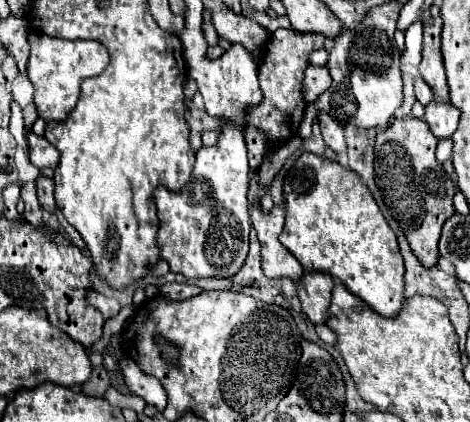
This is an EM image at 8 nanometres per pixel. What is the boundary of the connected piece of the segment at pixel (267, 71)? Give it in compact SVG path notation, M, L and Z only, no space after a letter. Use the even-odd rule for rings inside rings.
M278 28L272 34L272 40L268 42L268 46L264 48L264 58L262 64L258 66L260 74L260 88L264 92L264 100L260 106L250 108L250 116L248 116L248 126L256 126L260 128L268 140L270 146L266 150L272 152L272 144L280 144L284 142L288 136L296 136L298 128L300 128L300 120L304 114L304 98L302 98L302 80L304 80L304 68L308 66L308 54L312 50L320 50L324 48L324 40L322 34L302 34L296 30L286 30L286 28Z

